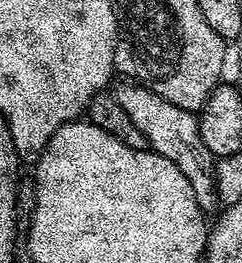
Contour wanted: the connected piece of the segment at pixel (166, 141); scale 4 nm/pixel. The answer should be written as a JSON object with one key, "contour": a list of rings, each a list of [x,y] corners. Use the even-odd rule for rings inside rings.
{"contour":[[[125,85],[129,86],[121,86],[115,90],[119,108],[123,108],[123,112],[127,112],[127,116],[131,116],[135,128],[139,128],[139,132],[143,132],[143,136],[147,136],[149,149],[154,154],[171,160],[171,164],[175,164],[175,168],[179,168],[179,172],[183,172],[183,176],[187,176],[187,180],[191,184],[191,192],[195,192],[195,204],[199,204],[201,213],[206,216],[216,215],[219,210],[219,199],[213,175],[215,159],[207,148],[207,144],[203,144],[203,136],[199,132],[197,123],[198,115],[192,110],[184,110],[163,100],[163,96],[151,92],[146,86]]]}

